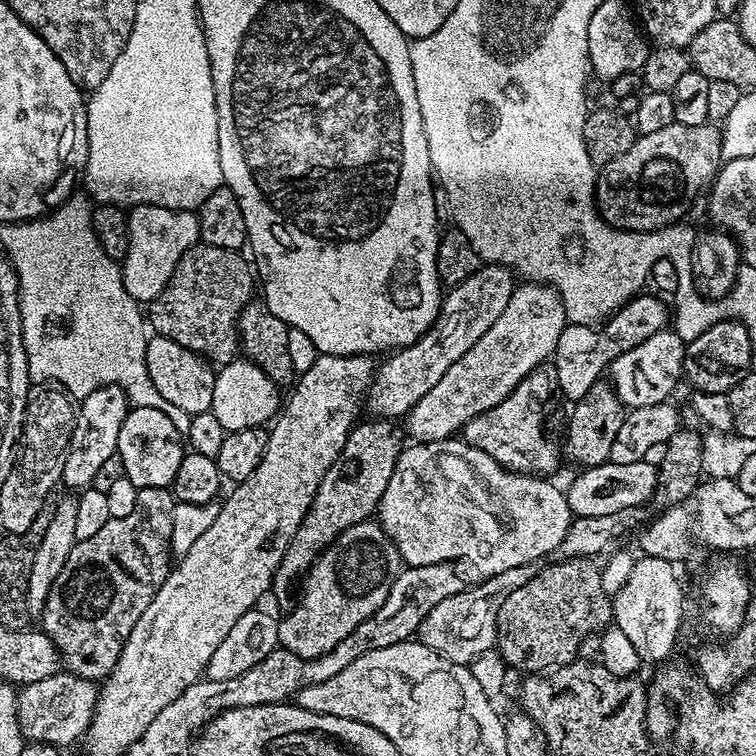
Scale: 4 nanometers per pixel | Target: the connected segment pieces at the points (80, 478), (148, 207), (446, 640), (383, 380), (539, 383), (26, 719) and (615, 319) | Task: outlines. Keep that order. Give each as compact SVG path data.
M116 384L96 388L90 395L83 397L78 408L76 425L72 430L69 449L60 467L60 475L62 474L68 487L76 488L75 490L89 487L101 465L116 453L118 433L129 407L128 397Z
M137 204L127 213L129 246L122 261L126 294L137 302L151 302L170 282L174 266L186 250L190 250L200 240L200 218L195 211L180 212L176 208L163 208L153 204Z
M523 564L514 570L506 570L497 576L489 576L477 588L468 588L465 592L456 592L453 596L440 596L434 610L426 614L418 629L419 643L434 650L442 659L455 664L471 665L472 660L484 656L496 648L496 623L498 610L514 590L526 586L534 578L538 568L536 564Z
M484 264L453 285L441 301L436 321L413 344L395 351L373 373L366 398L369 415L398 420L405 417L418 400L432 389L454 362L458 362L498 320L516 287L516 278L507 265Z
M535 370L518 382L513 392L500 404L466 422L462 439L478 450L486 450L490 458L509 470L523 470L528 474L552 474L560 464L560 456L544 437L544 403L554 393L554 380L544 370Z
M61 670L40 682L23 685L17 695L17 718L25 741L64 748L87 733L96 708L99 687L93 680Z
M644 295L635 296L625 303L605 321L602 327L568 324L560 334L560 340L552 357L552 365L554 364L556 368L554 380L557 389L559 391L561 389L570 402L582 399L592 385L599 383L606 369L609 369L616 358L667 327L670 320L669 309L667 312L660 301Z

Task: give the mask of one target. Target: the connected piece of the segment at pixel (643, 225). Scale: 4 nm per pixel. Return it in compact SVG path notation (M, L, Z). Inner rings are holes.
M676 121L665 129L657 130L655 134L637 135L636 140L614 162L610 170L603 173L602 180L612 184L616 192L601 191L598 196L600 216L614 228L621 228L624 232L656 232L667 229L669 225L677 223L688 204L688 198L696 195L700 189L704 189L715 179L719 171L719 162L722 155L722 133L721 129L710 122L703 124L685 124ZM705 156L710 156L714 162L702 162Z

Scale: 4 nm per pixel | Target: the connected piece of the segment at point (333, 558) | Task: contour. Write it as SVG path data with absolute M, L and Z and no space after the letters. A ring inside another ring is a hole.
M370 519L355 524L350 530L343 532L325 552L321 552L316 557L315 564L303 577L304 589L300 592L300 601L297 602L296 609L285 620L281 619L278 623L279 647L307 660L330 654L344 638L354 634L354 630L358 630L358 626L362 626L366 618L377 612L382 602L386 602L390 594L390 586L394 586L401 571L402 561L398 550L379 523L375 519Z

